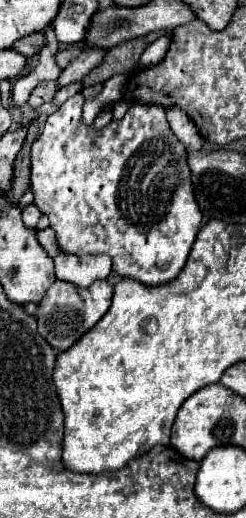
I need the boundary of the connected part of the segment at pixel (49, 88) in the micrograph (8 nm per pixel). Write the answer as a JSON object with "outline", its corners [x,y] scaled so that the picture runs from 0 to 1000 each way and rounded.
{"outline":[[[175,156],[175,160],[159,160],[159,164],[142,168],[142,176],[126,180],[126,187],[118,187],[118,203],[126,203],[126,207],[159,207],[159,203],[175,203],[175,199],[215,195],[232,172],[240,172],[240,168],[232,168],[232,156]]]}

